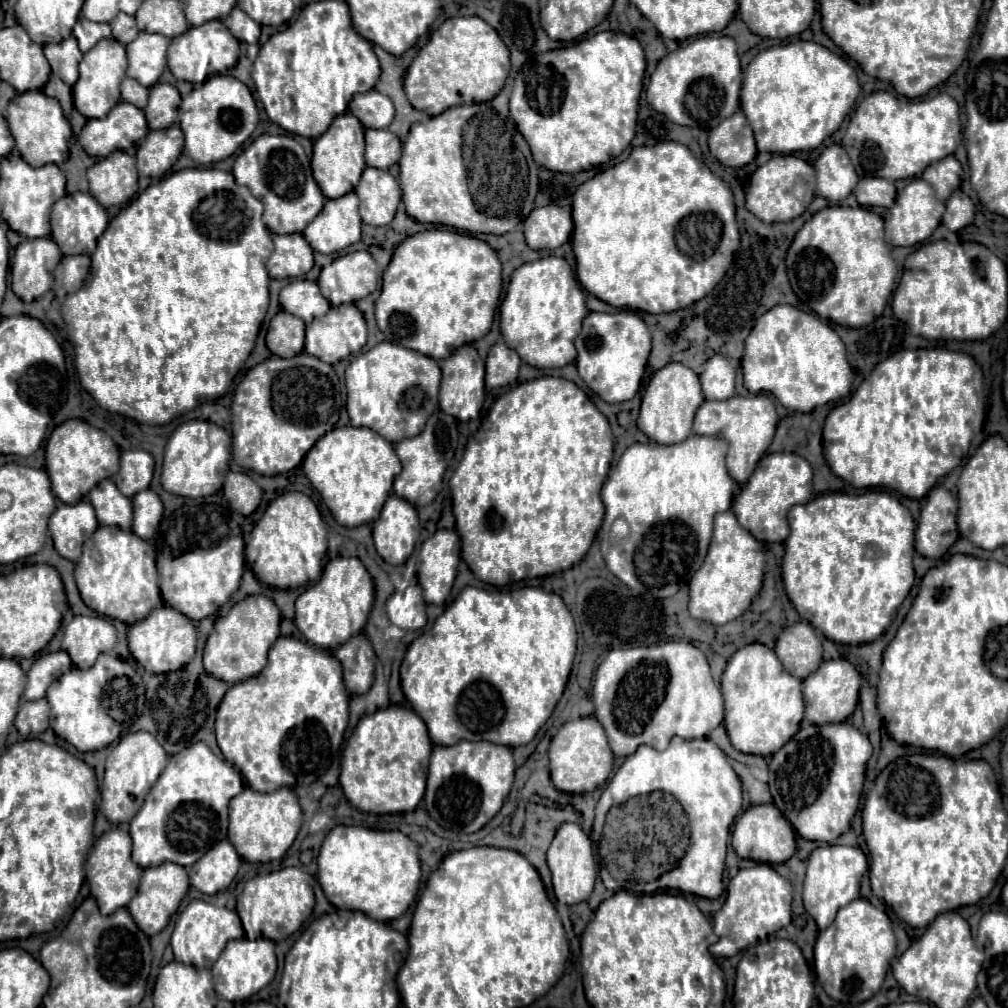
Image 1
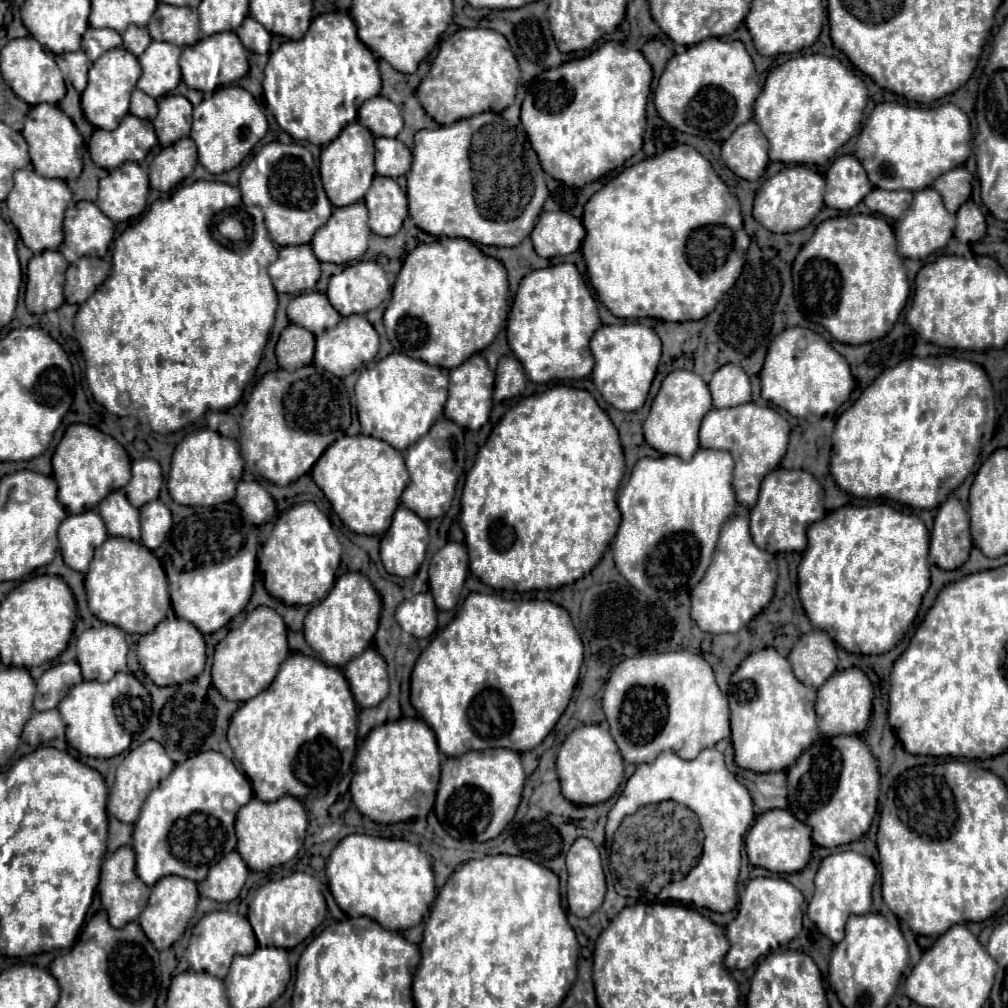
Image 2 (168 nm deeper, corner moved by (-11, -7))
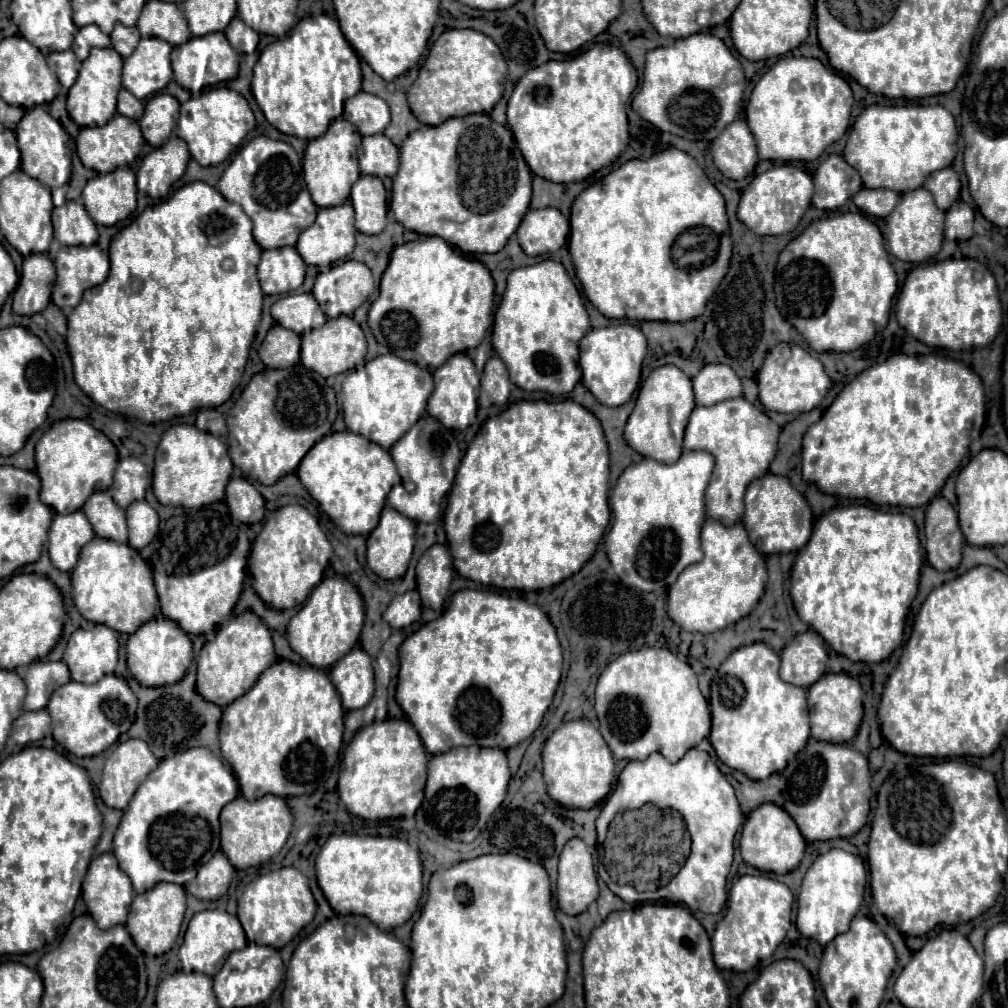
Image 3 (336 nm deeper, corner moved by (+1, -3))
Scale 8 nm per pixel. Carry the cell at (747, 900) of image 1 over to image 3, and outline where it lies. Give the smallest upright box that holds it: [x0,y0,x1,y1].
[711,876,793,972]

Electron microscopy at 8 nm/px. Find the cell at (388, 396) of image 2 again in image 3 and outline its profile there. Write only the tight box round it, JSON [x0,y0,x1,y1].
[343,354,433,450]

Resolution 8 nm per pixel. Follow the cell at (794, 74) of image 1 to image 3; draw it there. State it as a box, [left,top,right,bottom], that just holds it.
[747,58,853,160]

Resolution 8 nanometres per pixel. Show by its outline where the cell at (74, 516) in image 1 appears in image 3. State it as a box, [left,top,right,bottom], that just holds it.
[49,510,95,572]

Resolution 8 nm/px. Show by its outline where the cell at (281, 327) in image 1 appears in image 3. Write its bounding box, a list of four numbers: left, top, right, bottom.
[259,324,301,368]

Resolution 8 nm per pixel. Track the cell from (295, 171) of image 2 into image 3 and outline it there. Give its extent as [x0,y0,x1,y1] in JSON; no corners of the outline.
[217,136,319,250]

